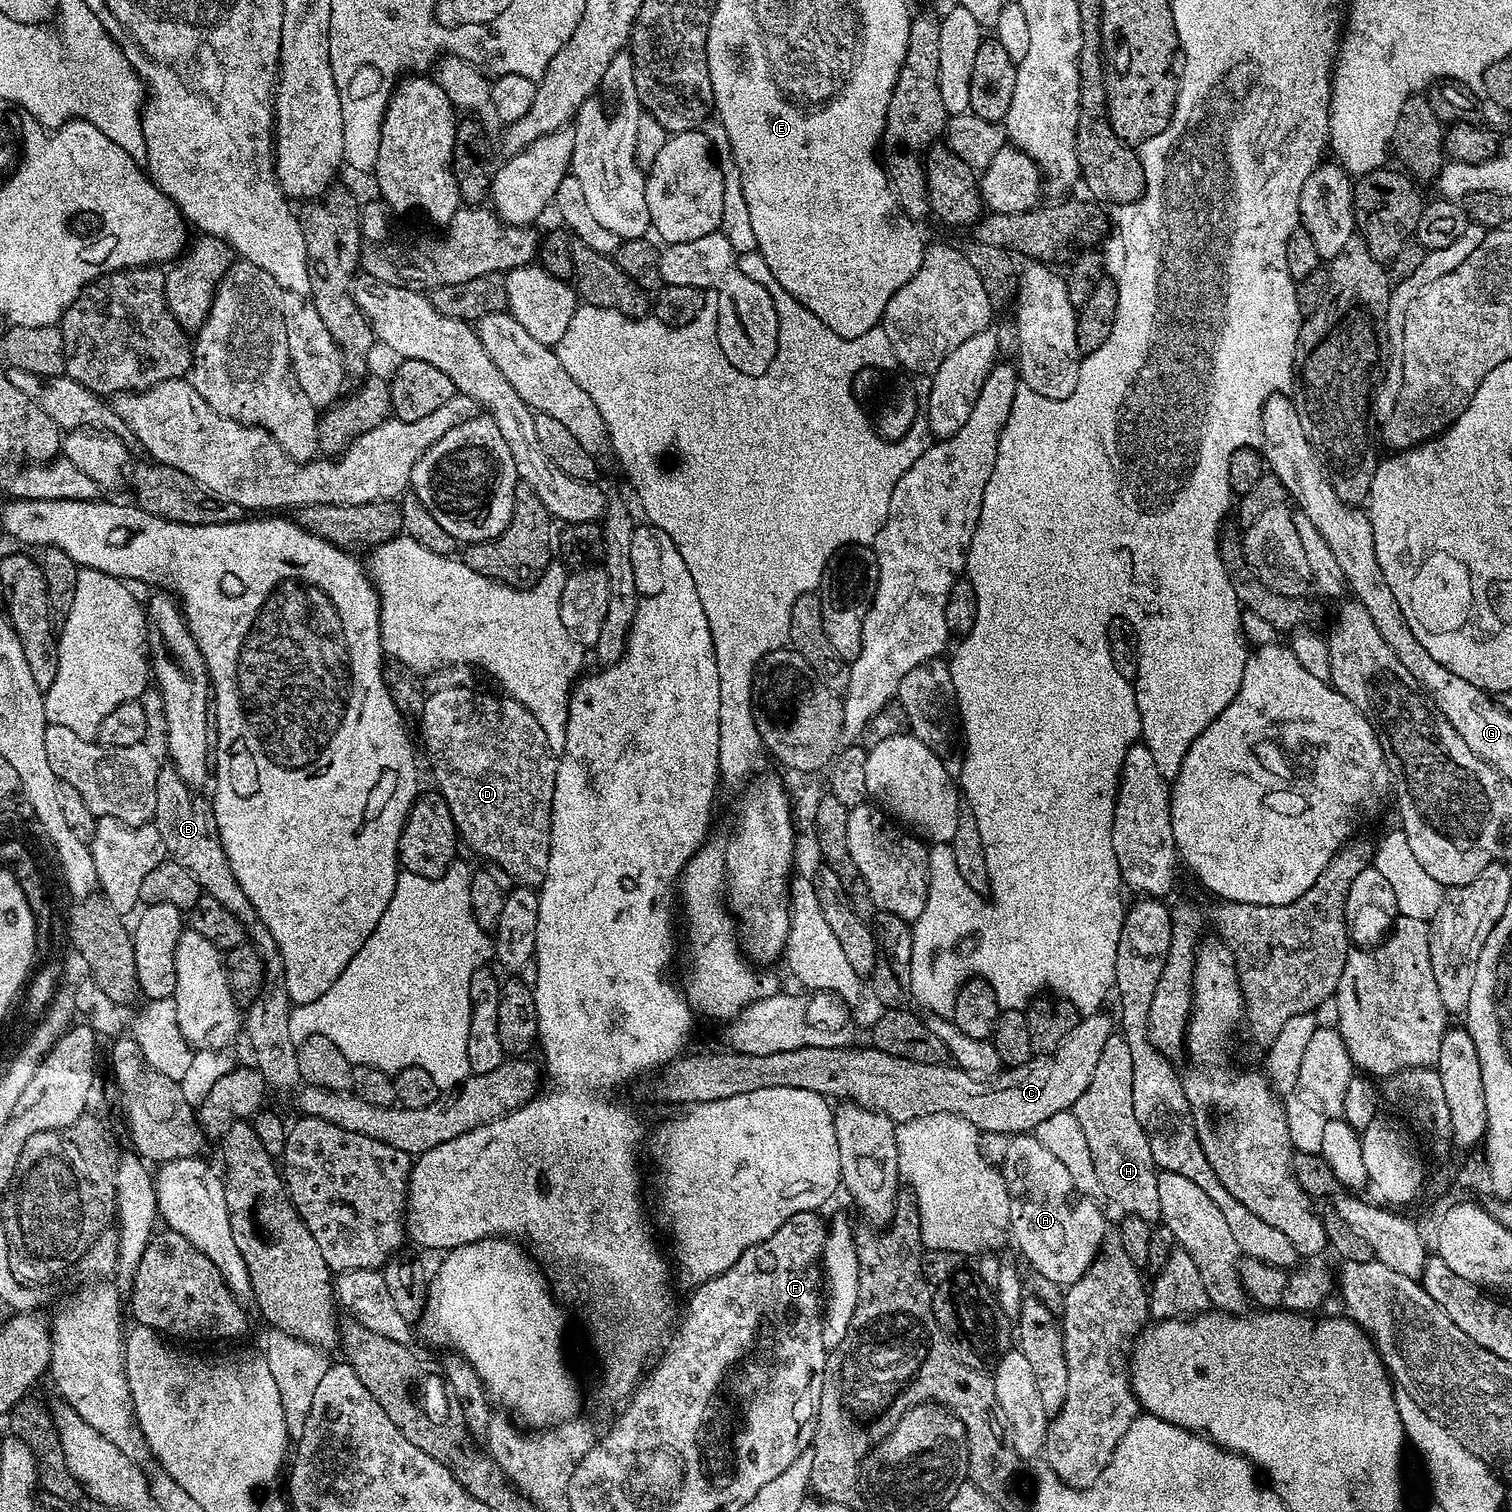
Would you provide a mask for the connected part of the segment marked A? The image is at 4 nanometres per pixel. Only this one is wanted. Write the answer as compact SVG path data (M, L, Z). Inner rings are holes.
M1016 1134L1004 1148L1004 1164L1002 1171L1006 1190L1010 1198L1010 1236L1020 1247L1022 1255L1028 1259L1029 1264L1038 1272L1041 1279L1048 1280L1057 1286L1067 1286L1078 1282L1082 1274L1093 1264L1102 1251L1106 1239L1104 1233L1104 1216L1095 1199L1083 1196L1070 1182L1070 1174L1042 1142L1036 1140L1032 1134Z

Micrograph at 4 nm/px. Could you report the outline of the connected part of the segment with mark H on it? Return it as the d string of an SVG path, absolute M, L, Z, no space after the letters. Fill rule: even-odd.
M1113 1034L1110 1038L1106 1038L1106 1044L1102 1046L1102 1054L1098 1058L1098 1067L1094 1069L1094 1078L1090 1078L1090 1086L1086 1086L1086 1094L1082 1094L1082 1098L1078 1098L1078 1102L1070 1109L1078 1118L1078 1123L1082 1125L1082 1130L1086 1134L1086 1146L1090 1158L1094 1162L1094 1174L1098 1174L1098 1182L1102 1182L1102 1190L1104 1191L1103 1199L1109 1200L1112 1204L1117 1204L1121 1208L1121 1213L1137 1216L1149 1222L1160 1220L1160 1207L1158 1206L1158 1169L1154 1158L1150 1154L1150 1142L1146 1138L1146 1134L1142 1130L1142 1126L1138 1126L1138 1118L1134 1118L1134 1066L1130 1059L1130 1045L1126 1042L1123 1034Z

